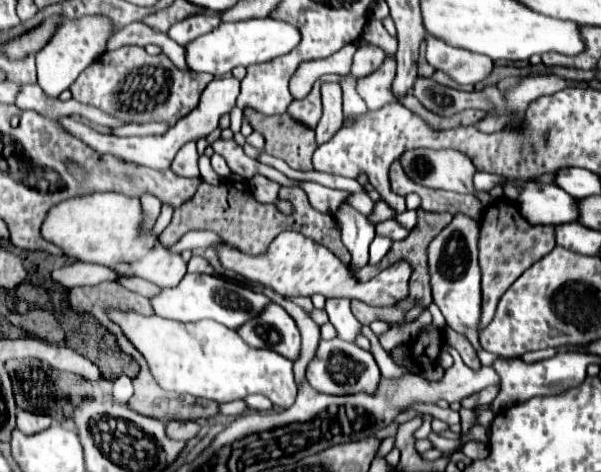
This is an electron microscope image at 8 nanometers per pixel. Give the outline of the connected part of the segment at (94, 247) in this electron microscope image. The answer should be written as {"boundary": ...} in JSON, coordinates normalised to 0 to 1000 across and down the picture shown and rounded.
{"boundary":[[[171,407],[135,419],[118,419],[88,436],[72,470],[72,504],[105,525],[108,542],[121,542],[135,555],[158,555],[188,568],[198,581],[241,589],[268,610],[295,606],[311,581],[311,559],[298,538],[281,538],[278,525],[251,492],[231,496],[235,432],[228,419]]]}

